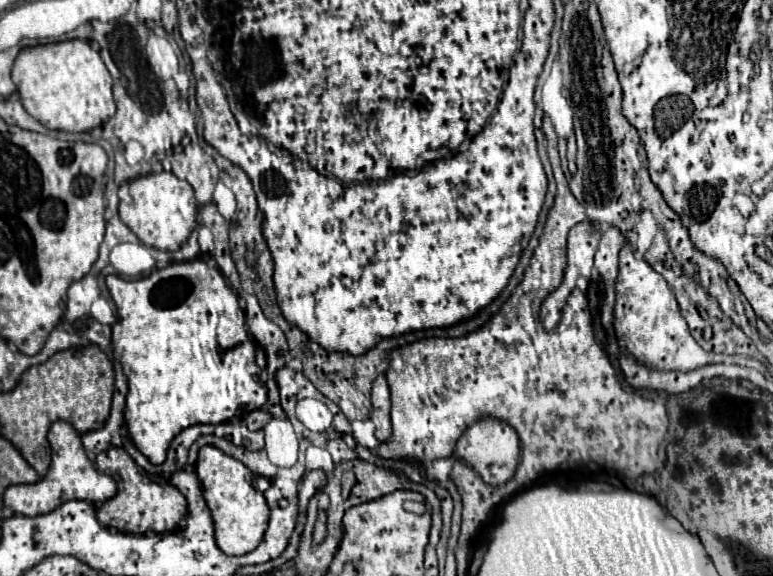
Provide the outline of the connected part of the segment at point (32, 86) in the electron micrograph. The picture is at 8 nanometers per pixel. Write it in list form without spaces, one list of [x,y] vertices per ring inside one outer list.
[[[73,39],[23,49],[13,65],[13,81],[27,113],[53,131],[91,131],[115,113],[111,75],[87,41]]]

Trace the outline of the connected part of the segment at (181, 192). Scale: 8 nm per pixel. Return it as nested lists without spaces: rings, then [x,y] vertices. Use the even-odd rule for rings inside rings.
[[[151,173],[129,183],[133,203],[119,203],[121,221],[149,247],[177,251],[191,235],[197,223],[197,203],[193,187],[173,173]]]

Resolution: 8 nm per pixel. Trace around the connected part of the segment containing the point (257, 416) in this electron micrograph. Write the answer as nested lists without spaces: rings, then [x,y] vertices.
[[[257,409],[255,413],[249,413],[249,415],[245,417],[245,423],[247,423],[247,427],[249,427],[251,431],[259,431],[259,429],[263,429],[263,427],[267,425],[269,419],[271,419],[271,415],[269,415],[267,411]]]

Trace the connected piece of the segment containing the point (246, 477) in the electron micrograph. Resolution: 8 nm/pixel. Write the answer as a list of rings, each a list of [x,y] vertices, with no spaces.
[[[205,445],[199,451],[195,473],[201,481],[203,497],[215,521],[217,547],[227,555],[245,555],[253,551],[263,541],[269,521],[269,507],[263,493],[257,489],[257,475],[241,461],[213,445]]]

